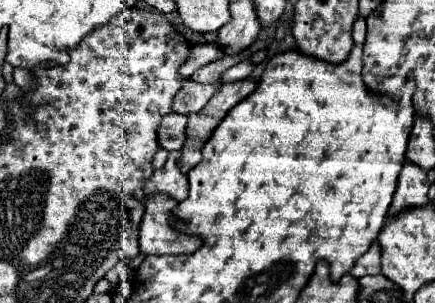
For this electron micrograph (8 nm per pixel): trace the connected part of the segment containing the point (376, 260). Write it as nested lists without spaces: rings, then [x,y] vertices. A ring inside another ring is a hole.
[[[372,242],[370,250],[356,260],[350,274],[354,278],[362,278],[366,274],[380,274],[380,244],[378,242]]]

